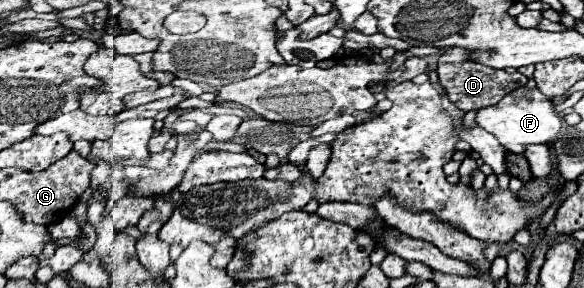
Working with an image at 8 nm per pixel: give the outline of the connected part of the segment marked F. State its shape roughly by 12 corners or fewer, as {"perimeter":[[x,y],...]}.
{"perimeter":[[517,88],[475,122],[503,148],[551,144],[563,126],[537,88]]}

